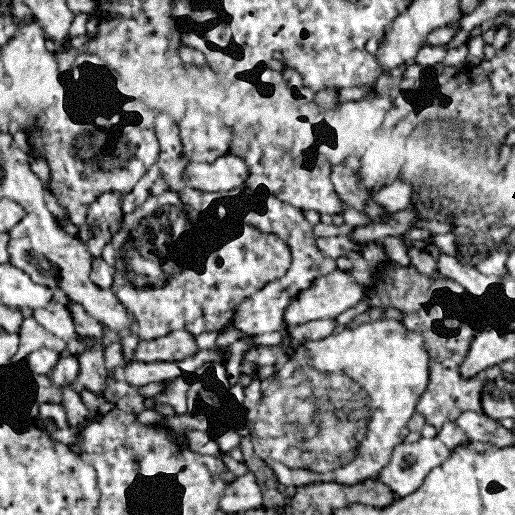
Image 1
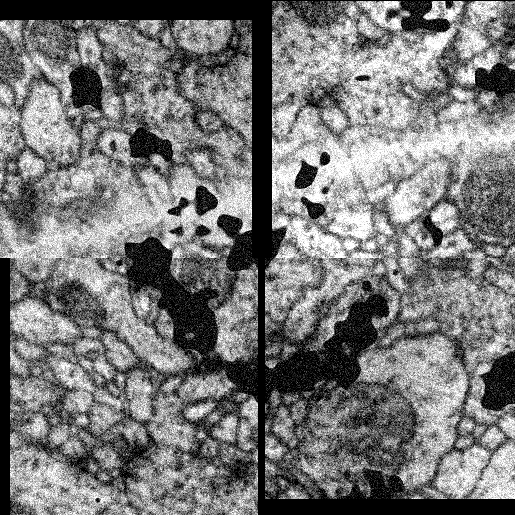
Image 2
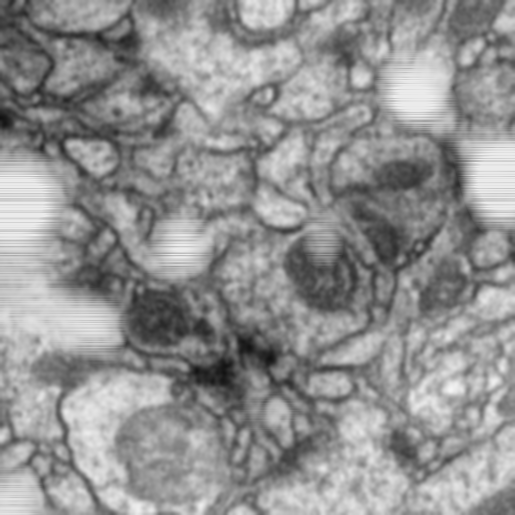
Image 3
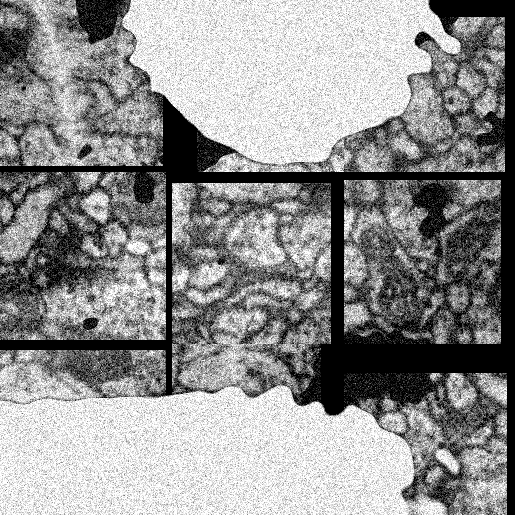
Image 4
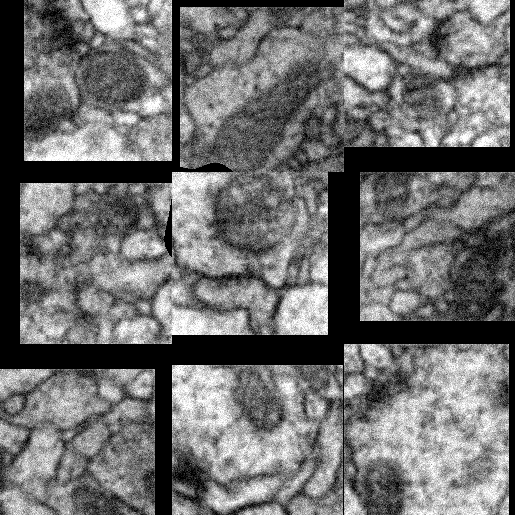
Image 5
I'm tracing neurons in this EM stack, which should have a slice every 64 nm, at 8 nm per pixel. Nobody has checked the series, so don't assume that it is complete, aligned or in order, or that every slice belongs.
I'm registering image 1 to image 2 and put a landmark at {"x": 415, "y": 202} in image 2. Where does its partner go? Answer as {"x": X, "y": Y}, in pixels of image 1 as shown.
{"x": 374, "y": 174}

